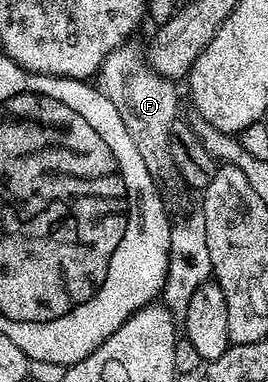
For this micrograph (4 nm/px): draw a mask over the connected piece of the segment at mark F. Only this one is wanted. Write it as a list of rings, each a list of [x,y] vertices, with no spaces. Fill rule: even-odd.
[[[128,41],[105,57],[97,72],[97,87],[111,102],[113,109],[117,109],[121,121],[125,121],[125,129],[129,129],[129,137],[133,137],[133,145],[137,145],[137,153],[141,153],[151,178],[162,181],[176,174],[169,141],[170,127],[181,115],[179,95],[175,92],[176,84],[148,66],[144,52],[140,48],[138,51],[133,44]]]

